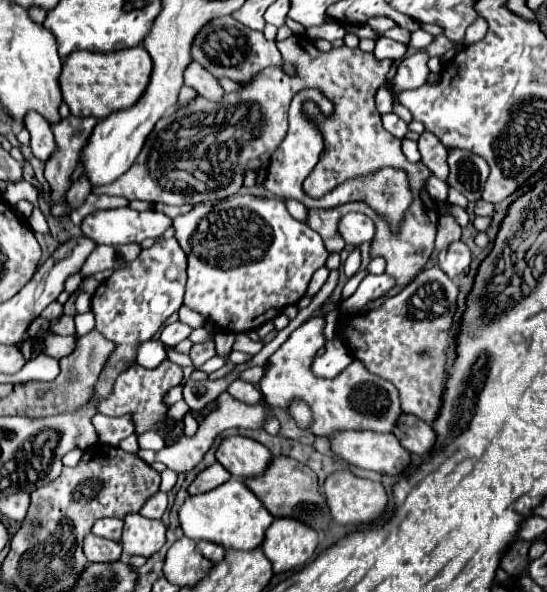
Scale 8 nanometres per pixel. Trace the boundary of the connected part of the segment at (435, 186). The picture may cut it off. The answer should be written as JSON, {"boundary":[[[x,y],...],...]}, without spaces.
{"boundary":[[[436,176],[428,178],[428,182],[426,182],[426,190],[428,190],[428,194],[430,194],[436,202],[444,202],[444,200],[446,200],[448,186],[446,186],[442,180],[438,180]]]}

